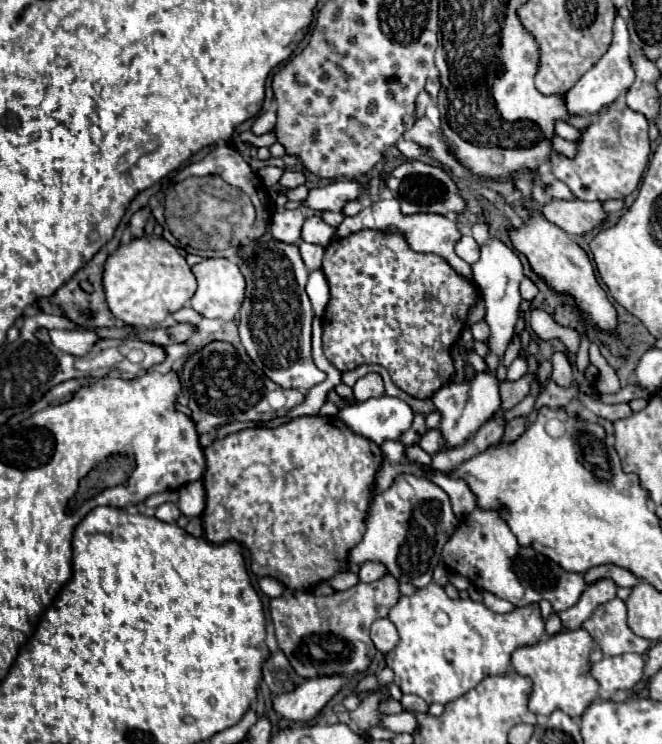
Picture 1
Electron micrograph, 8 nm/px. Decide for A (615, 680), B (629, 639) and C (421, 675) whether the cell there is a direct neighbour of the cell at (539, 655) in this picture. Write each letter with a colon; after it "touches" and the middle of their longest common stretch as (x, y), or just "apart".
A: touches (593, 675)
B: touches (593, 639)
C: touches (519, 647)

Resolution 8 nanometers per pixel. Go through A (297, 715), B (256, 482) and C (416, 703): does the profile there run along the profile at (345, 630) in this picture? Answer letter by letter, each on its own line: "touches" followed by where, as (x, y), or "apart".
A: touches (326, 675)
B: touches (297, 590)
C: apart

